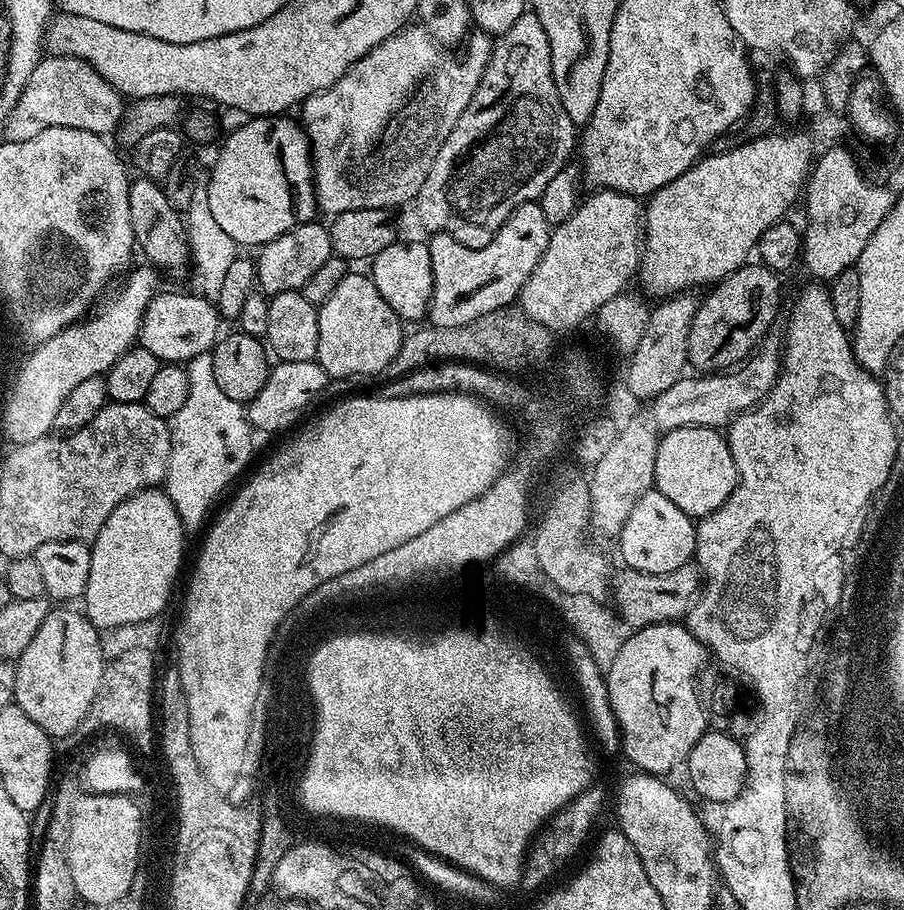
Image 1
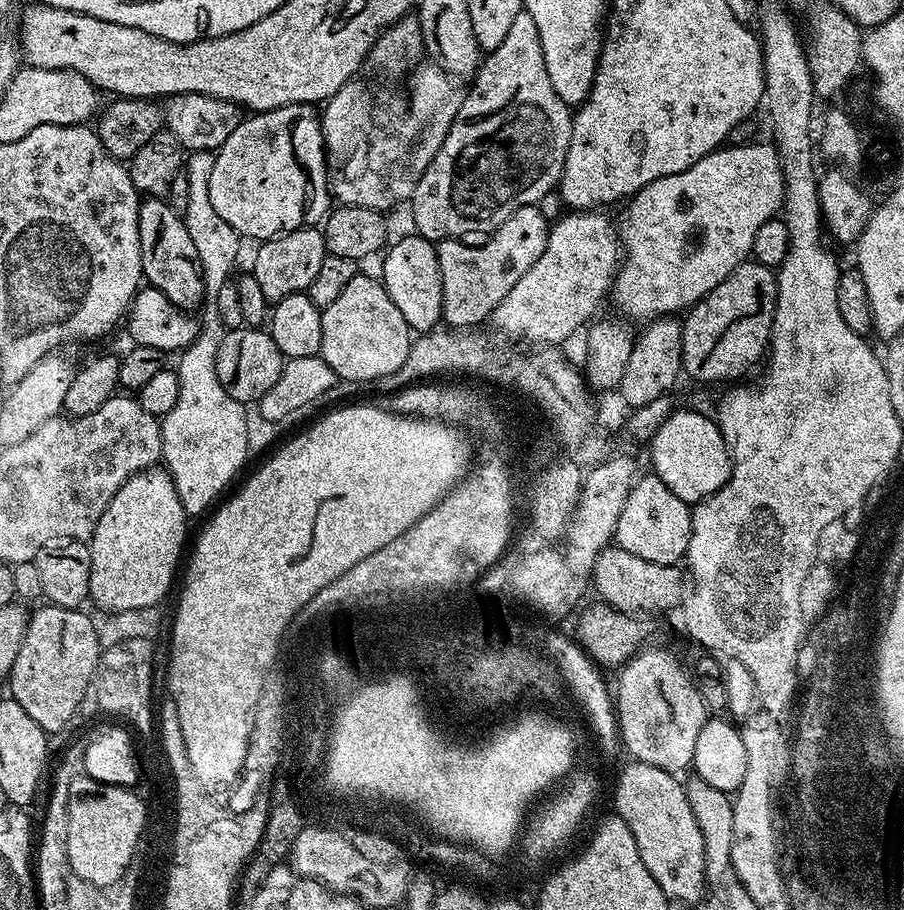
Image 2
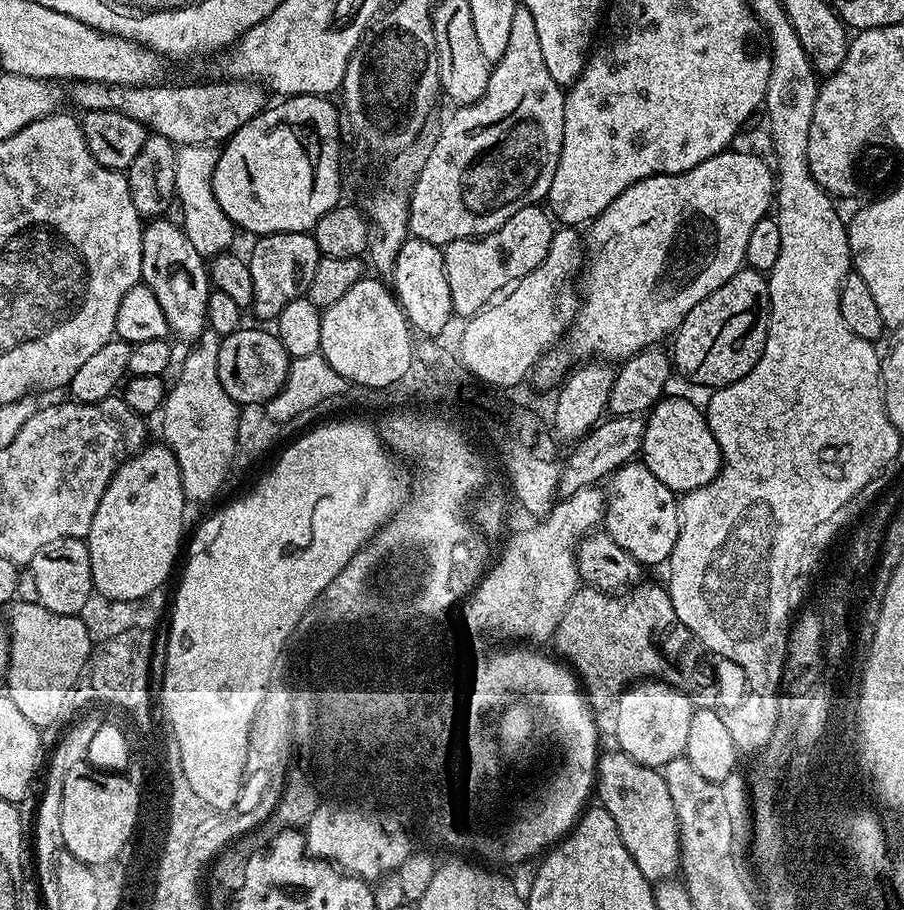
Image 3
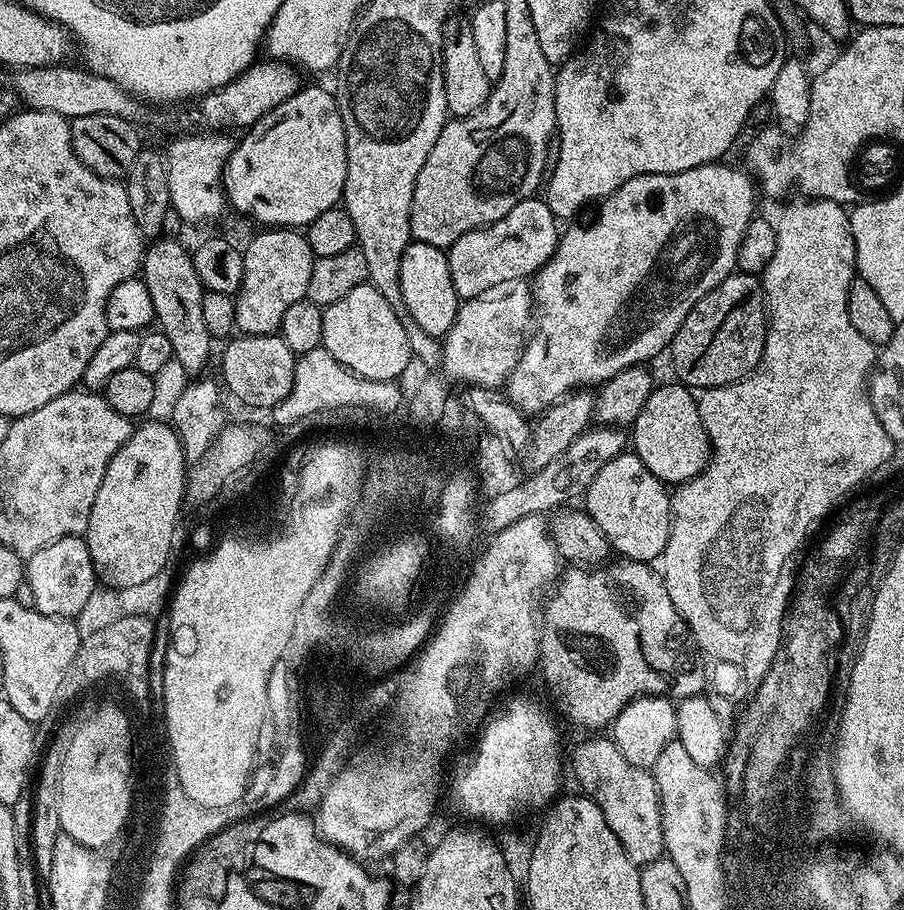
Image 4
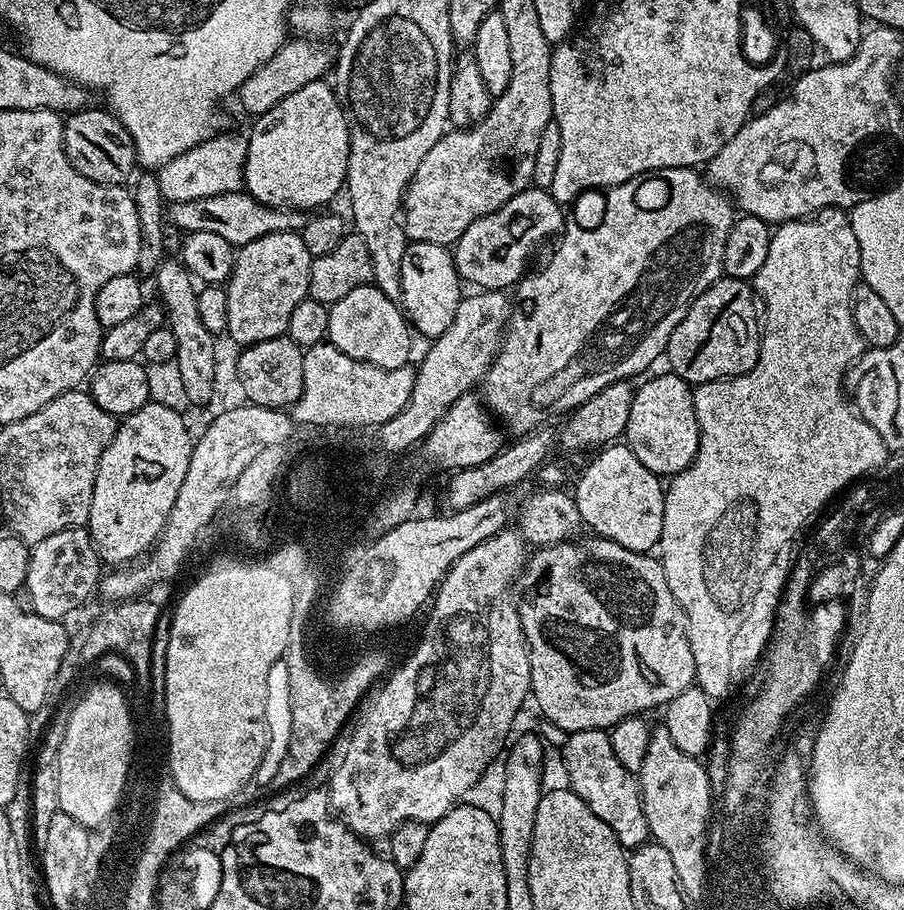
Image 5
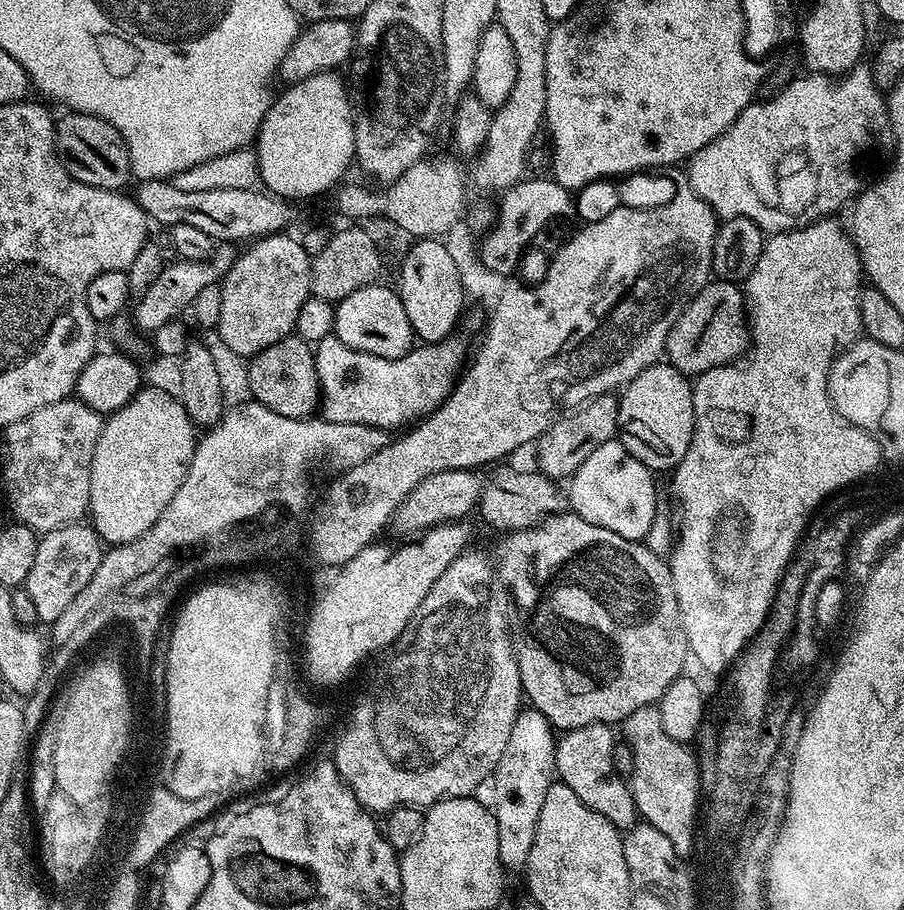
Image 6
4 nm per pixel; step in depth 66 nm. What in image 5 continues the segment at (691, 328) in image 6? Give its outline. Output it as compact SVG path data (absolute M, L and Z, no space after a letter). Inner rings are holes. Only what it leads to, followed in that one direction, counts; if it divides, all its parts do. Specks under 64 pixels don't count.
M721 275L705 292L698 294L690 310L686 310L686 318L682 318L678 326L674 326L674 334L670 334L666 353L667 367L693 386L715 380L727 380L730 376L741 376L758 362L761 335L762 320L758 315L758 297L753 285L746 280Z

